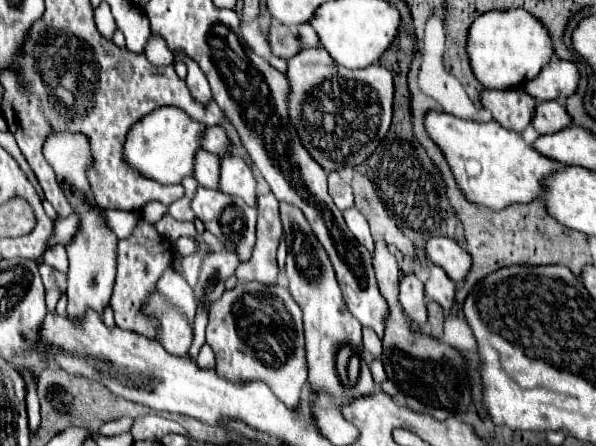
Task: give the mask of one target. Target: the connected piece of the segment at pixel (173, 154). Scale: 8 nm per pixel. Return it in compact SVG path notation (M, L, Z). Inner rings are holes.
M177 107L155 109L153 113L141 117L141 121L137 121L129 129L123 145L125 163L135 173L141 173L141 177L149 177L161 185L175 185L185 175L193 173L195 151L199 149L199 139L203 129L205 125L193 121Z

